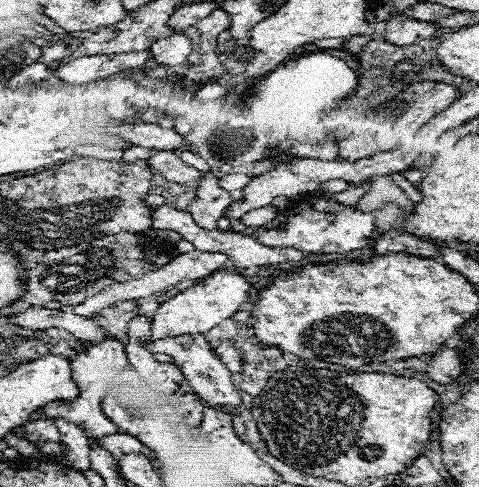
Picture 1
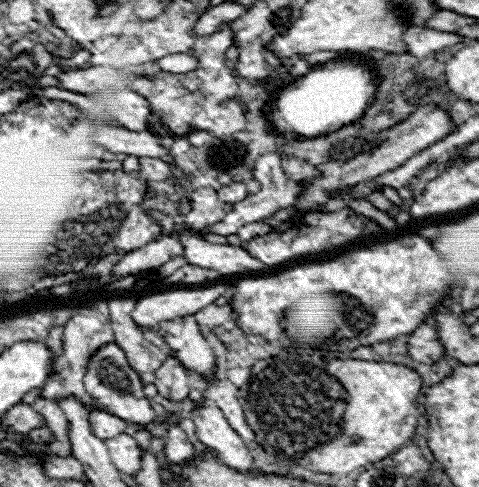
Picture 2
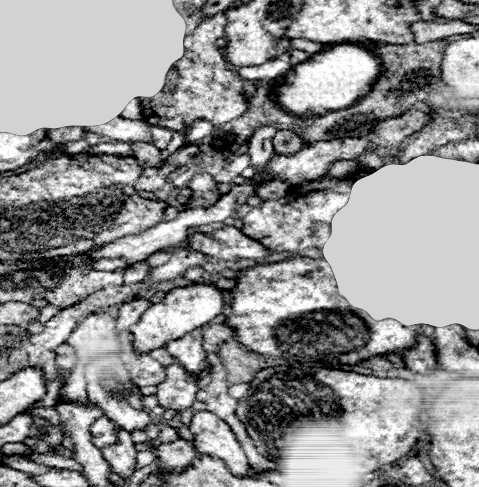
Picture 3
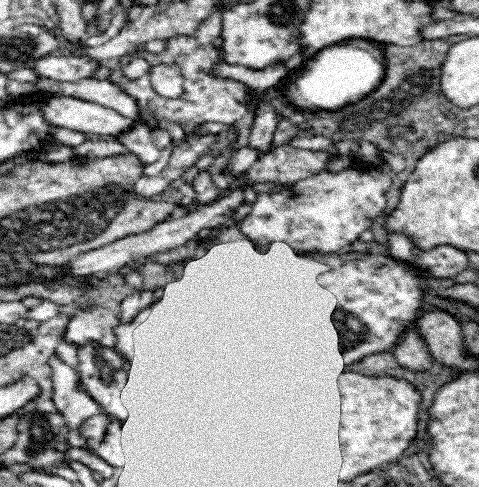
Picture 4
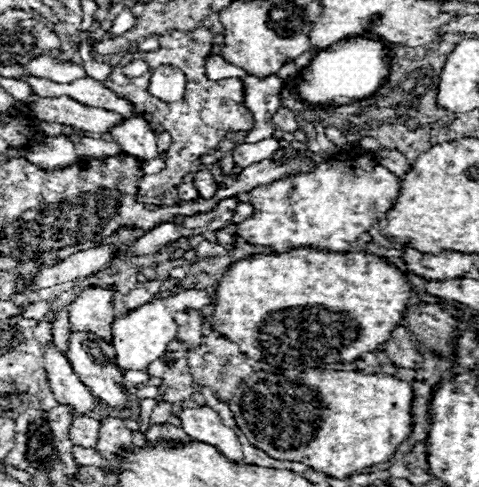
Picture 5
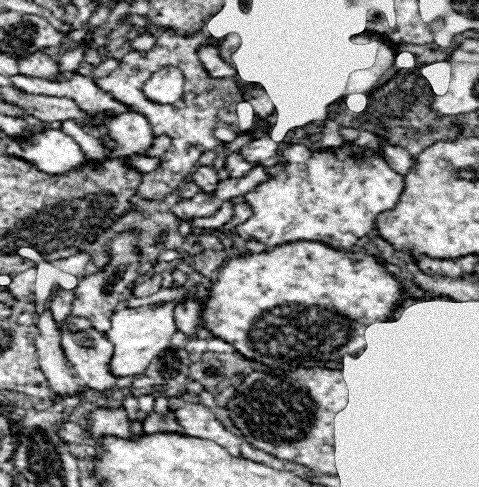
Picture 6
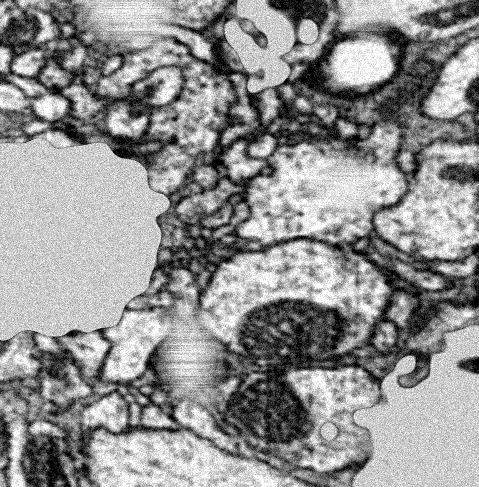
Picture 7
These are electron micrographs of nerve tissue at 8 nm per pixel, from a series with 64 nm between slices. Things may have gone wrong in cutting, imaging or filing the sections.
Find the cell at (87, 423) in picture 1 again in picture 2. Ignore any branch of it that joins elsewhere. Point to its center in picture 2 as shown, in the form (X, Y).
(92, 326)

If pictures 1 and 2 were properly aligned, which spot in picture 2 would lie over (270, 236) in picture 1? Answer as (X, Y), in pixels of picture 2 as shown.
(267, 255)

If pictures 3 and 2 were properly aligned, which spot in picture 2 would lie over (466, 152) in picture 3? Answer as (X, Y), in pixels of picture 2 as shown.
(471, 172)

